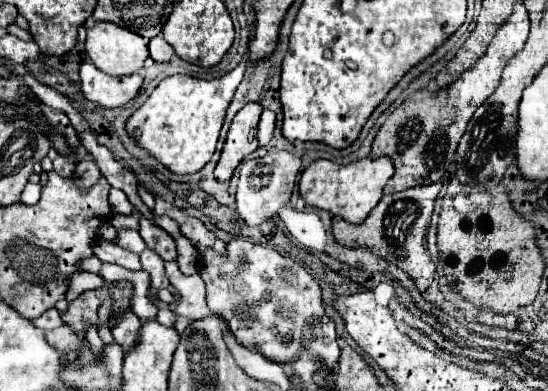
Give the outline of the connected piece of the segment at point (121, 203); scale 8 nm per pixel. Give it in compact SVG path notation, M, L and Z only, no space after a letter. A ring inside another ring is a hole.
M116 188L110 190L110 206L118 214L128 214L128 210L134 210L134 206L128 202L126 194L122 190L116 190Z

